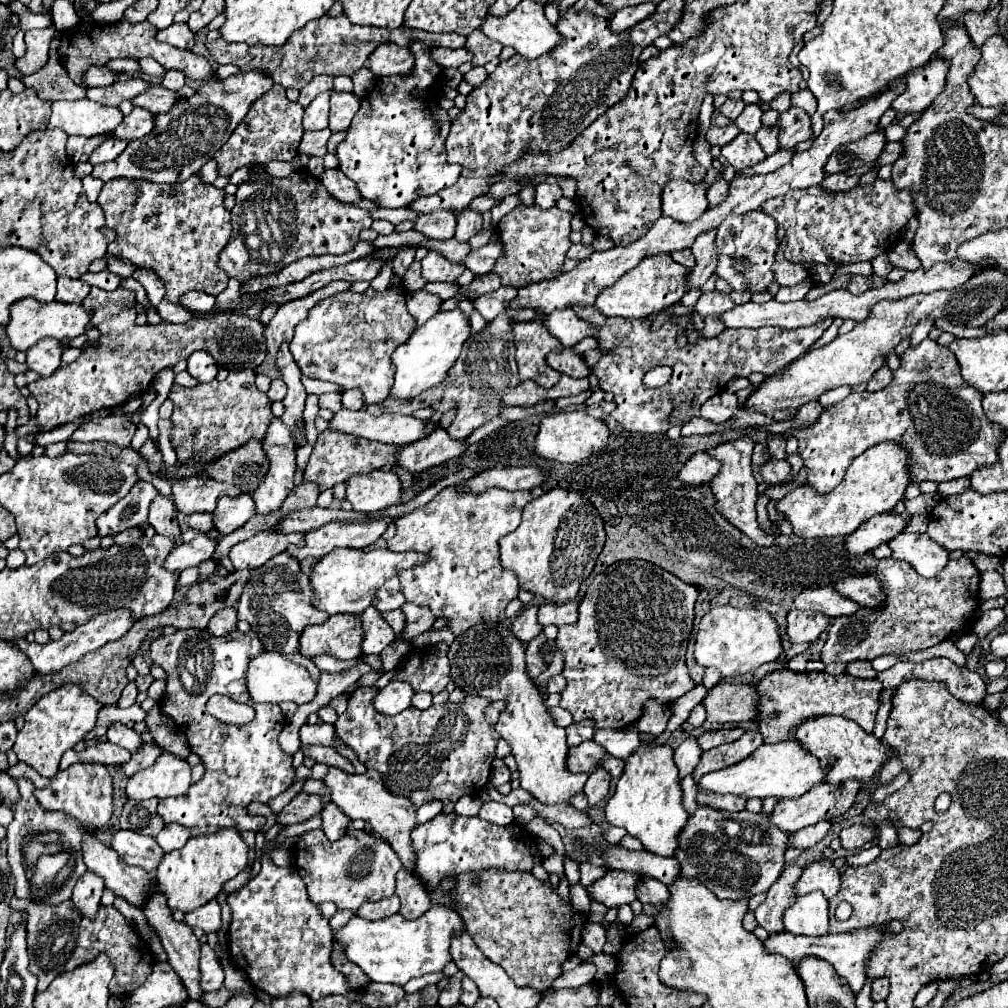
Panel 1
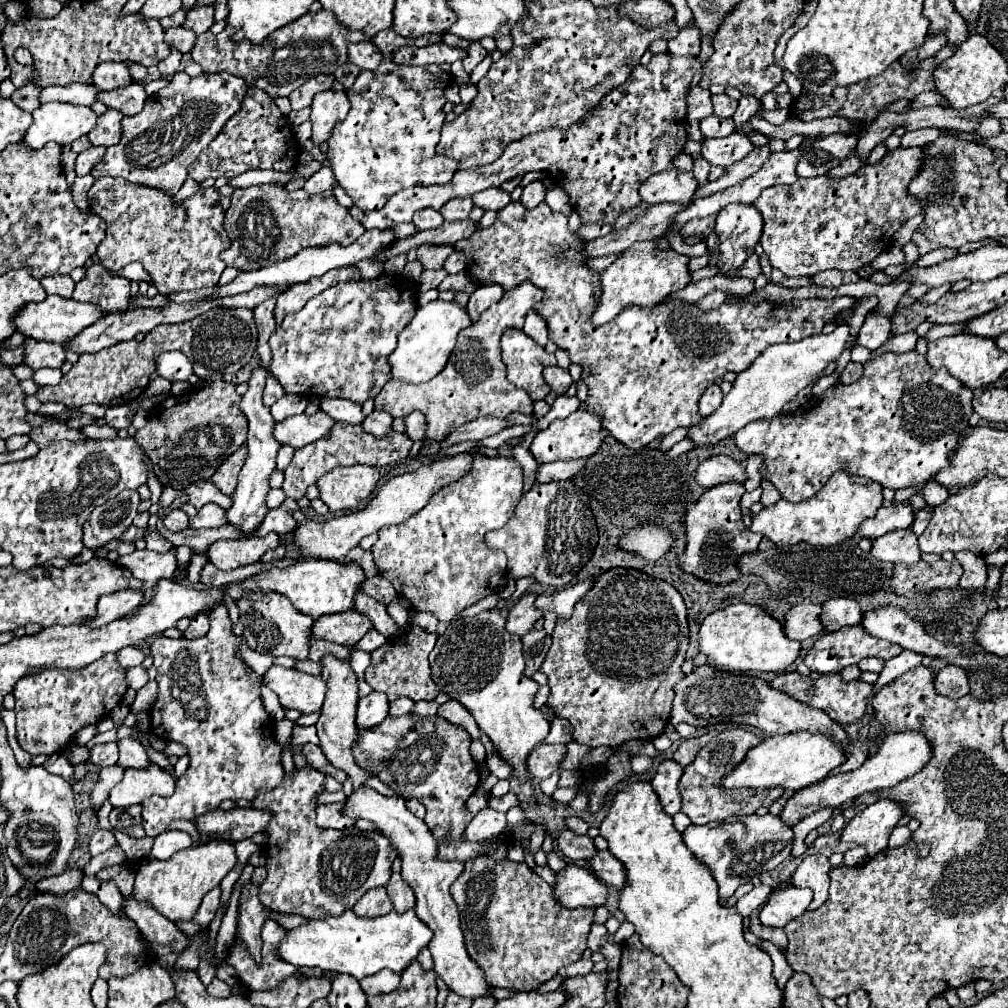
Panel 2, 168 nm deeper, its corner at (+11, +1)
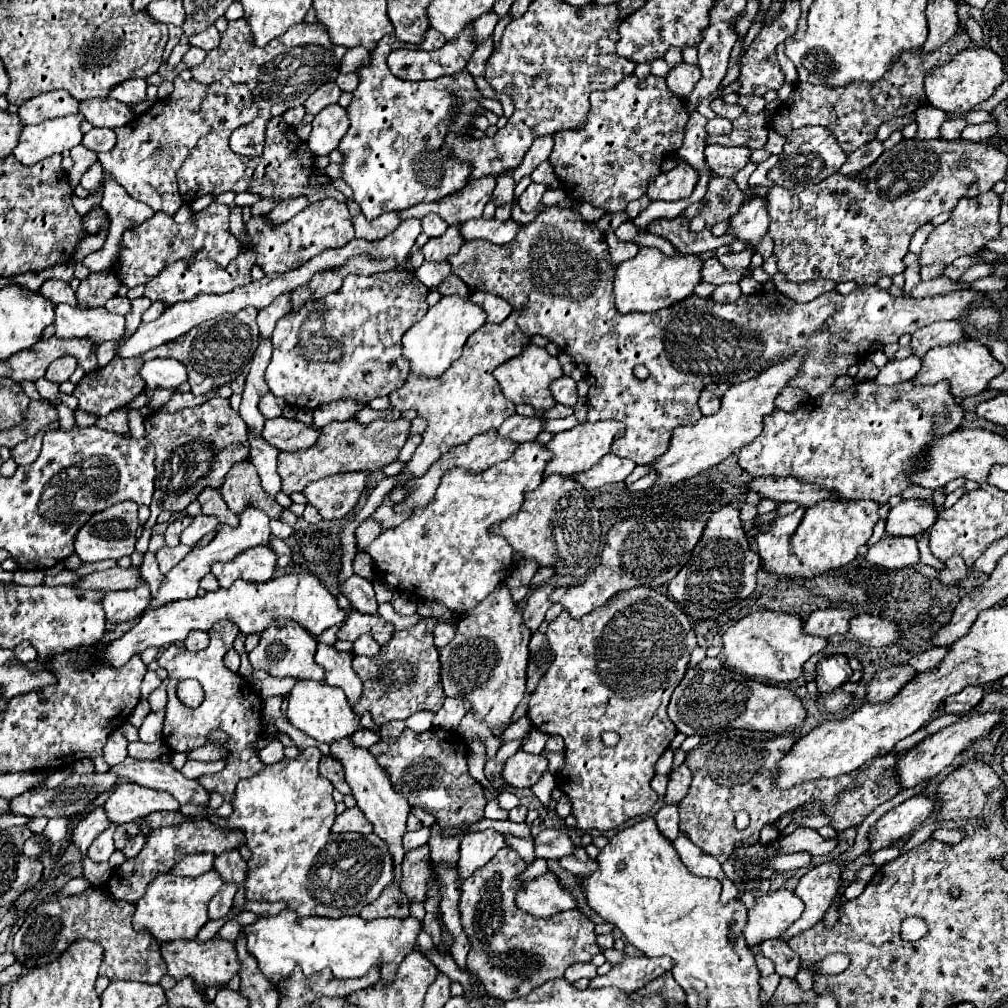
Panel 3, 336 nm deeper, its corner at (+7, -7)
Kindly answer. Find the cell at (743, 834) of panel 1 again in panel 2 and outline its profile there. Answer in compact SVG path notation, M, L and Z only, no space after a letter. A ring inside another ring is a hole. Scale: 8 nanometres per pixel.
M769 813L763 817L747 815L725 821L711 821L705 825L689 825L683 831L683 843L701 863L711 869L719 885L719 897L727 899L739 885L749 883L753 877L759 877L767 871L773 871L781 861L789 857L793 831L779 817Z

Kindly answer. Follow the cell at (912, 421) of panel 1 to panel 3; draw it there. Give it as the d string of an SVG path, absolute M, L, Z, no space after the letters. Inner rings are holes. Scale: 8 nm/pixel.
M863 381L853 383L843 393L829 389L825 395L805 401L791 413L775 409L765 417L761 435L739 449L737 463L751 477L797 477L799 481L833 489L843 499L873 499L877 503L887 503L889 497L901 495L901 491L911 485L911 469L927 447L927 441L959 429L961 421L963 409L955 403L945 381L939 381L937 385L913 385L911 381L905 381L893 387Z

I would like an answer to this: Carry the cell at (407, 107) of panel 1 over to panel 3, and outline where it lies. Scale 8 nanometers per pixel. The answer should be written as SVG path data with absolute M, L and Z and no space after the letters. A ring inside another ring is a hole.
M385 35L377 47L371 51L371 63L361 67L359 73L359 87L353 91L353 101L347 107L351 125L341 139L341 153L345 155L343 161L343 181L353 189L355 197L353 201L361 207L363 215L371 221L383 213L389 211L401 211L417 203L429 203L443 199L467 185L467 179L471 175L471 165L457 161L451 155L451 149L445 145L445 135L451 129L453 133L469 133L475 129L473 117L483 115L485 109L481 107L479 99L481 93L471 77L469 71L459 71L455 75L445 75L433 81L401 81L387 69L387 55L399 47L399 43L391 43L395 39L393 35ZM453 99L461 99L459 115L449 121L449 109L453 105Z

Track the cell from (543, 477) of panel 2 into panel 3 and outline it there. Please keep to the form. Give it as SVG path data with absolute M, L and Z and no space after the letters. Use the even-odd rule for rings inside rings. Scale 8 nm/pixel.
M613 453L605 455L595 467L591 467L585 473L579 473L577 477L573 477L575 481L579 481L585 489L599 489L607 483L617 483L617 481L625 481L625 477L635 469L635 463L629 459L621 459Z

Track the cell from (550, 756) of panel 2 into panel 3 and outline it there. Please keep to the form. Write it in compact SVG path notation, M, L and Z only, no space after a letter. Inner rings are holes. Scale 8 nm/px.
M519 749L515 755L511 755L505 761L505 765L501 769L501 777L505 779L507 785L525 789L525 787L531 787L533 783L537 783L537 779L547 769L547 765L549 763L543 755L531 755L531 753L525 753L523 749Z

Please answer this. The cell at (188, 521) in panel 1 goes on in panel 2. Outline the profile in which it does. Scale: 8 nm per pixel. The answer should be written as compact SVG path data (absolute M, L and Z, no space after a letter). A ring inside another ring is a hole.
M173 509L169 515L163 517L163 525L169 531L183 531L183 529L189 527L189 515L181 509Z

